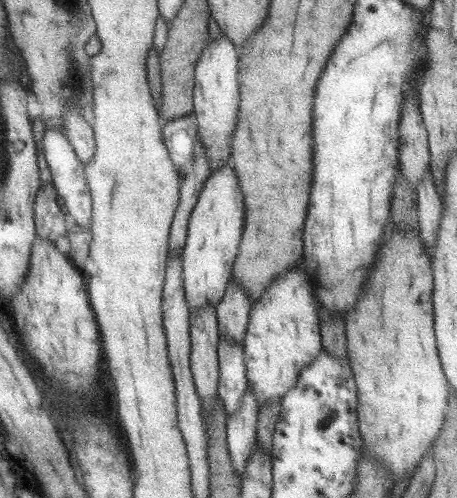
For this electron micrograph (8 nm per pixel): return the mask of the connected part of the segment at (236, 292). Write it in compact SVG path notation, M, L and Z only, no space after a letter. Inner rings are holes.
M231 280L223 299L215 306L220 336L243 342L251 308L249 296Z

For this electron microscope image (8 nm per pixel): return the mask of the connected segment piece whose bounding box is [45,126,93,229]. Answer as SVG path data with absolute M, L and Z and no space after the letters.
M53 126L47 127L45 136L45 153L49 160L49 165L53 170L55 187L59 195L65 200L65 205L72 217L72 224L80 225L84 228L92 228L93 224L93 197L85 175L85 165L79 159L74 150L74 145L70 137L64 130L58 130Z

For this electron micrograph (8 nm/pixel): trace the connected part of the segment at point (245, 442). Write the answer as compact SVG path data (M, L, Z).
M248 388L244 393L241 407L235 414L228 416L228 451L232 466L240 479L243 478L248 461L252 457L252 451L254 451L254 444L257 442L259 408L254 392Z

